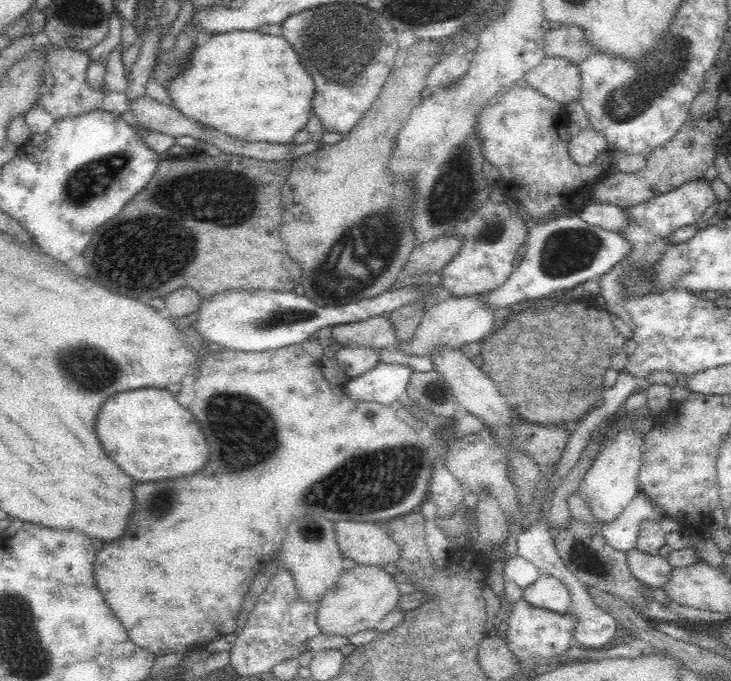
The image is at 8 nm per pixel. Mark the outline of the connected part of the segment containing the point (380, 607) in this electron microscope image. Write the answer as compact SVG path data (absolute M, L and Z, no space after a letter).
M356 563L351 569L345 569L337 578L332 588L329 588L324 596L320 599L318 606L317 624L320 633L330 633L330 635L352 636L363 630L375 629L391 610L394 610L398 600L400 600L400 592L398 591L398 582L382 567L361 565Z

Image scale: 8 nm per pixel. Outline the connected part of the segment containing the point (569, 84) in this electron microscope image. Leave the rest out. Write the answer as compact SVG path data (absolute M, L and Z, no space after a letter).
M548 56L540 61L523 78L537 91L562 104L579 100L582 79L576 63L560 56Z

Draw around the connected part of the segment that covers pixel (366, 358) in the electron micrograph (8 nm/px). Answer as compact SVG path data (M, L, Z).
M368 346L340 347L334 358L344 368L348 380L362 376L381 362L379 350Z

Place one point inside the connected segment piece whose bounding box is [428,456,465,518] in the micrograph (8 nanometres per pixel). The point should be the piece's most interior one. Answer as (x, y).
(447, 492)

